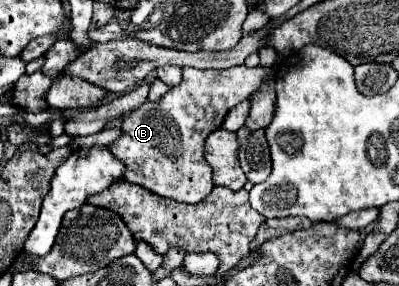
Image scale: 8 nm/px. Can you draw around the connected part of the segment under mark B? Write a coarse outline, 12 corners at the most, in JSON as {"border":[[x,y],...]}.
{"border":[[269,67],[183,69],[121,123],[125,181],[203,201],[205,137]]}

